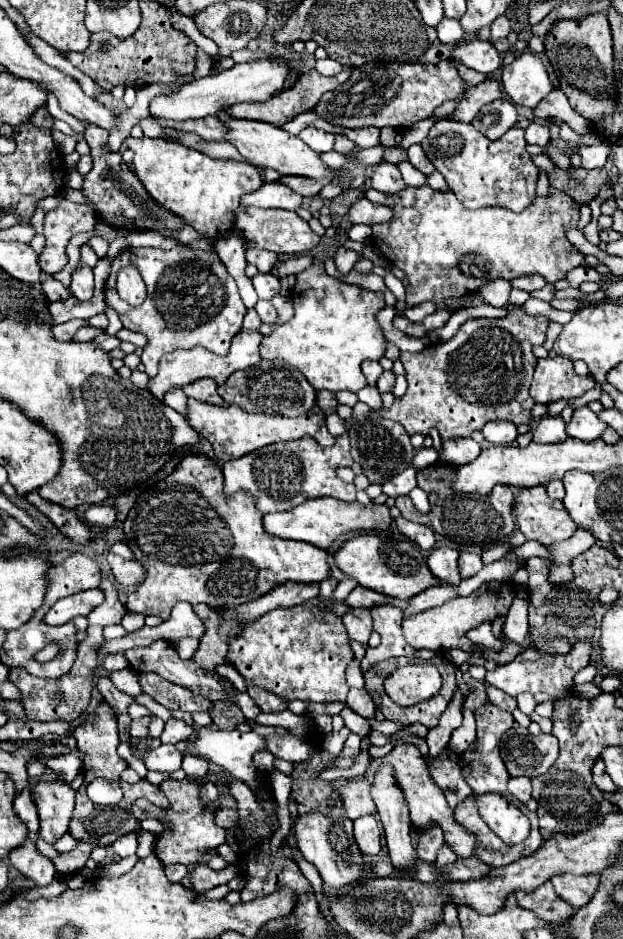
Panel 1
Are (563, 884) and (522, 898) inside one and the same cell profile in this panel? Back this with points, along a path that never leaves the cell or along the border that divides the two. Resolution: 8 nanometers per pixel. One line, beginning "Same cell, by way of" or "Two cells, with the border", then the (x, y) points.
Two cells, with the border (550, 881), (559, 897), (562, 897), (571, 907), (574, 907), (575, 911)

